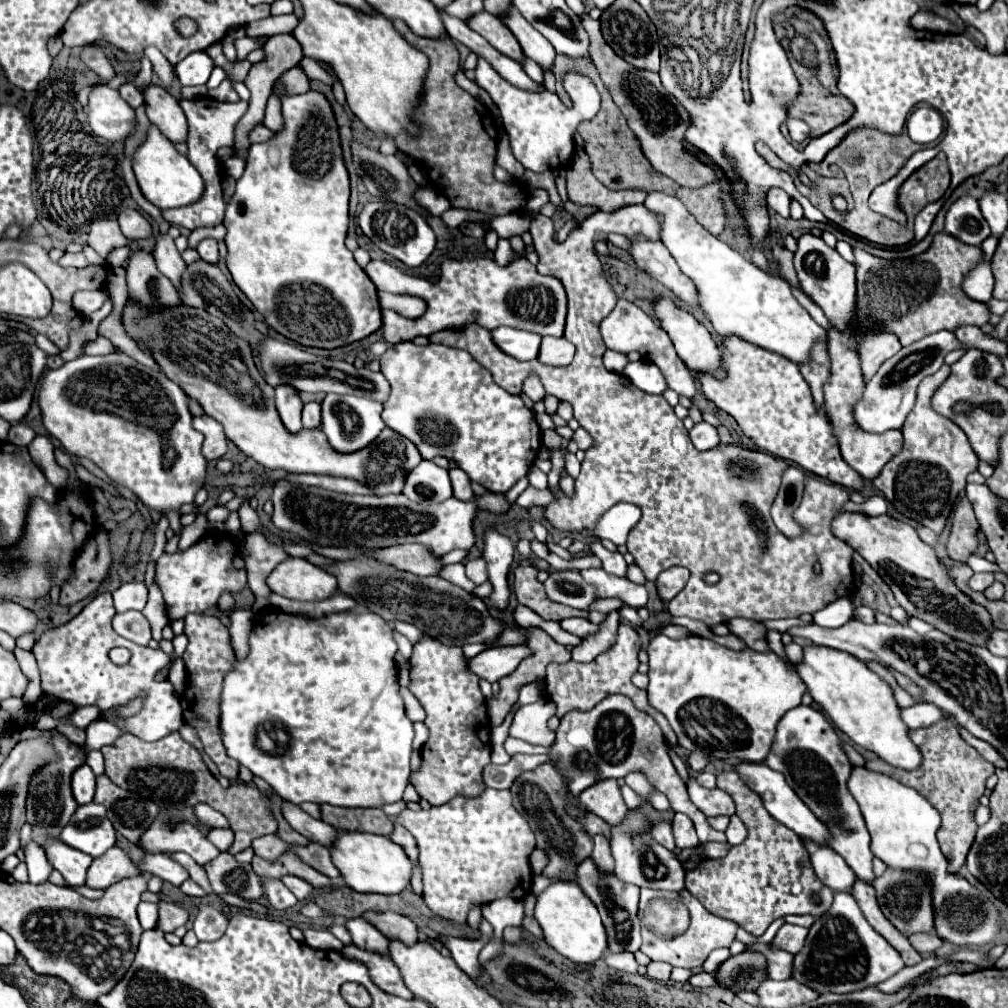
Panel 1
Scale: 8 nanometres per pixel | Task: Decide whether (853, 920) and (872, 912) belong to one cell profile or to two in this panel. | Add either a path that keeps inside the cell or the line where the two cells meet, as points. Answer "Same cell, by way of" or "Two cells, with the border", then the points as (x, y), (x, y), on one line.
Two cells, with the border (851, 893), (858, 902), (858, 907), (862, 910), (868, 923), (900, 953), (905, 966)

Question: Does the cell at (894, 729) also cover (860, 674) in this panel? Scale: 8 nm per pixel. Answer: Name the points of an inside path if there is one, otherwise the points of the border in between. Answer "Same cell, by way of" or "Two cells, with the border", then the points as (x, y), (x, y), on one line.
Same cell, by way of (871, 706)

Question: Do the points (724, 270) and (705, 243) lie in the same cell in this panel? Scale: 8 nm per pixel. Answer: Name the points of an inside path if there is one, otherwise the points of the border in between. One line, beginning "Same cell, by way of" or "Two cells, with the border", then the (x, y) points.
Same cell, by way of (709, 259)

